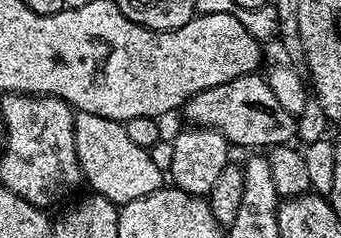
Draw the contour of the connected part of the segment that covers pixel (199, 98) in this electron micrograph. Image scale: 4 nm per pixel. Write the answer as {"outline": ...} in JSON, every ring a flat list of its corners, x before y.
{"outline":[[259,74,233,78,233,82,193,94,183,105,181,115,188,125,217,130,227,139,228,145,251,148,247,150,270,150,296,139,296,117,277,102,266,79]]}

